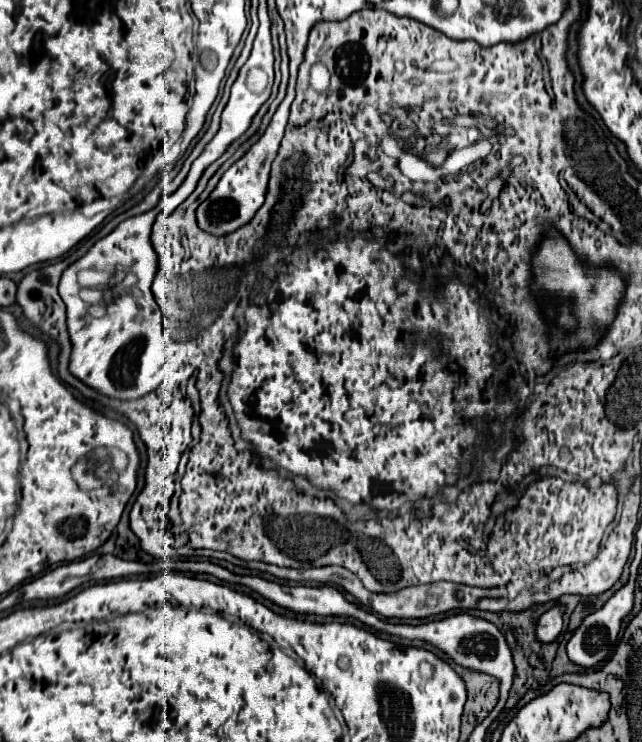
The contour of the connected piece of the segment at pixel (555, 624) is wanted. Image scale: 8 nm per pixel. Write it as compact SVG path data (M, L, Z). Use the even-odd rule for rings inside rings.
M554 606L544 612L536 624L536 640L542 644L550 644L562 632L562 606Z

